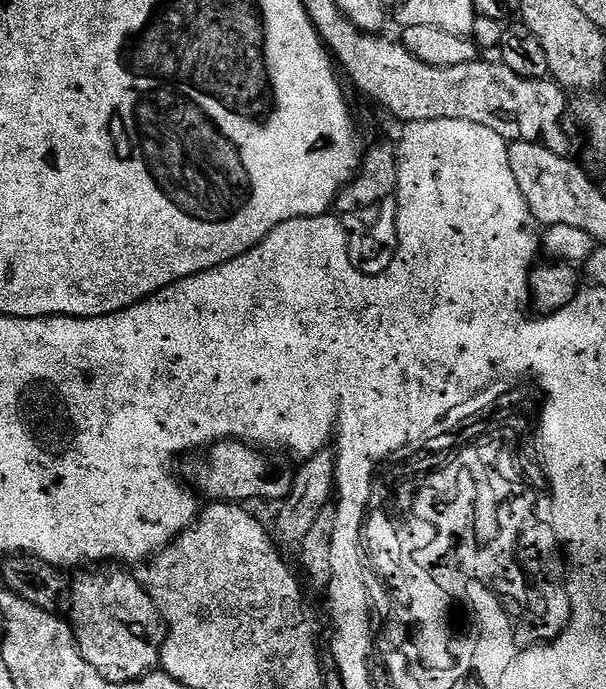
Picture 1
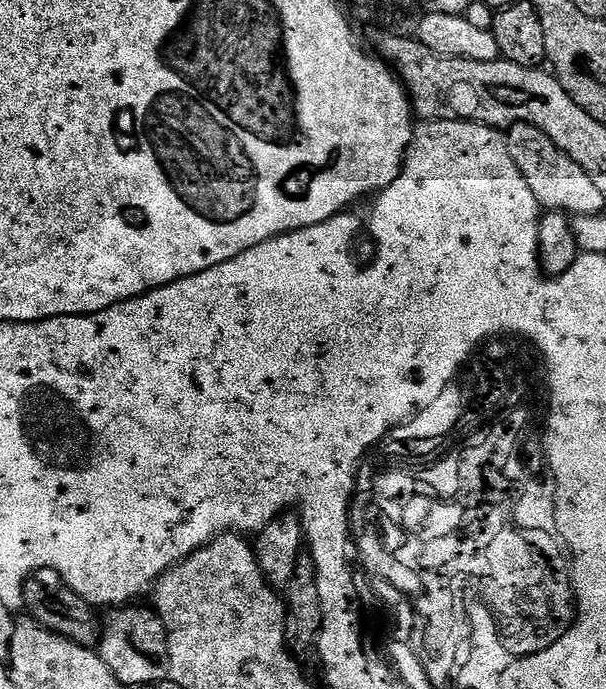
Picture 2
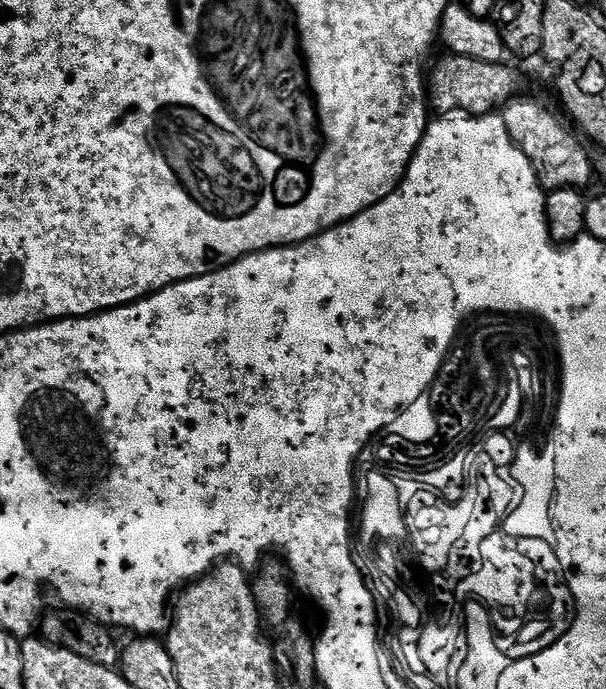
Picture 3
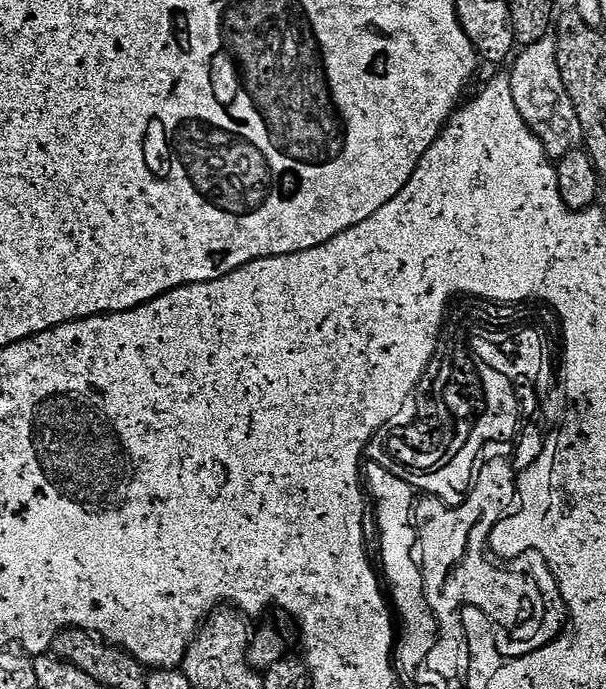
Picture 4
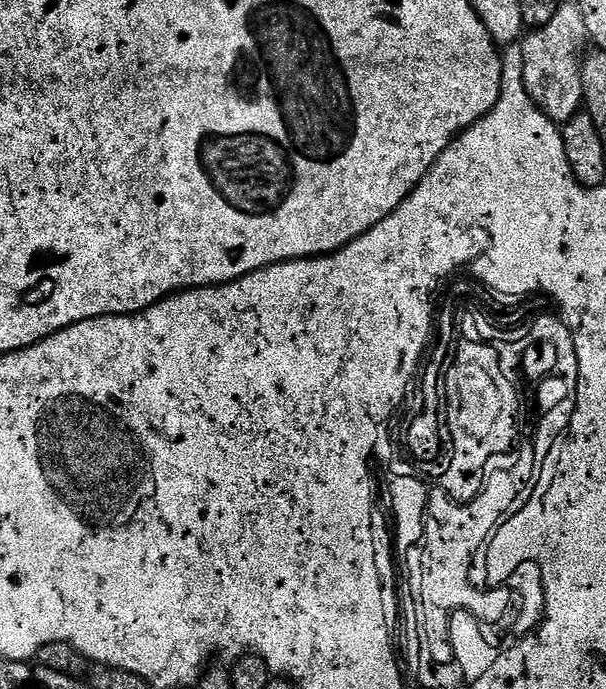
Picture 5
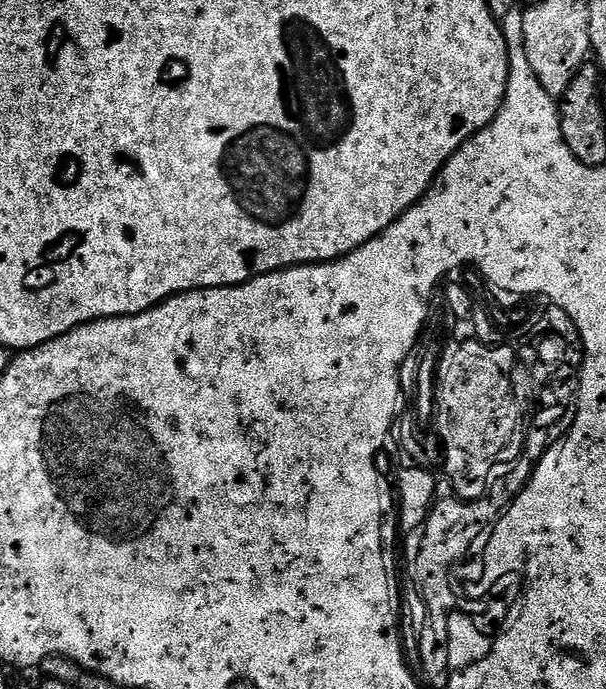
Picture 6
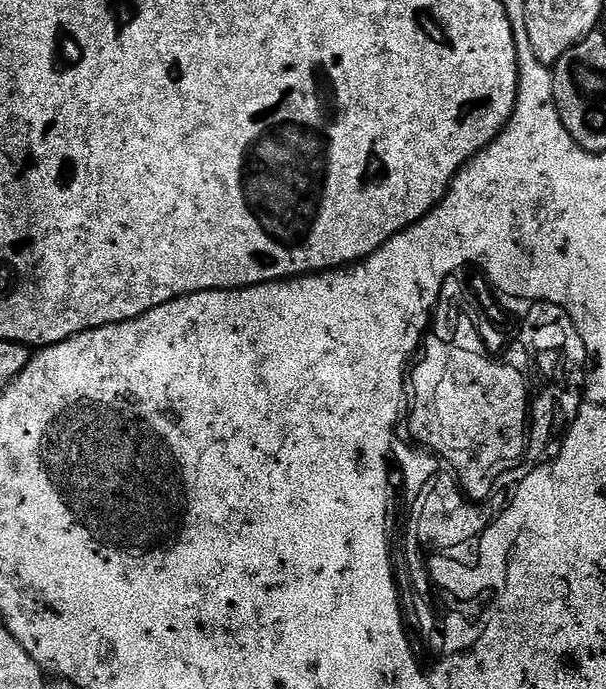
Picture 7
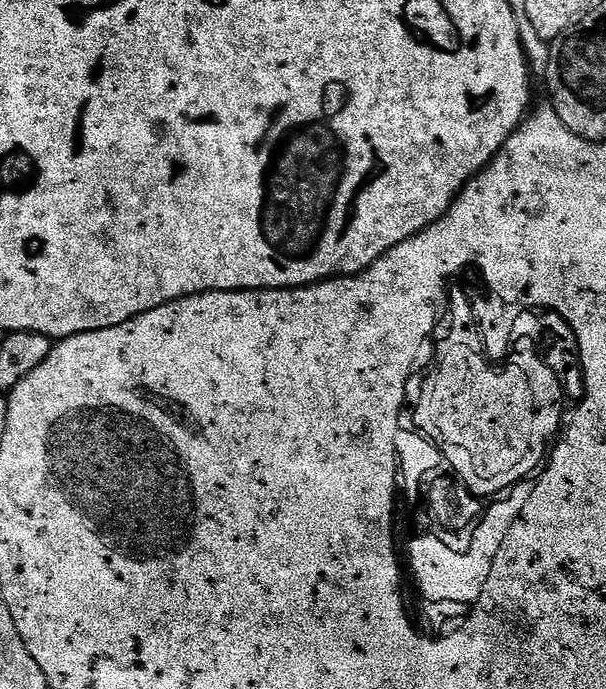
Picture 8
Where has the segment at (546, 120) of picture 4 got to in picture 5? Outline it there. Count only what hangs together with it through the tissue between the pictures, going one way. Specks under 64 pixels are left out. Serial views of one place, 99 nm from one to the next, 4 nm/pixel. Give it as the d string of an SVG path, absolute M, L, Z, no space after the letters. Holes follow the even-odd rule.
M564 2L546 23L529 31L522 40L524 86L528 96L557 126L563 126L571 116L581 111L584 102L584 87L580 82L582 60L579 55L576 57L576 47L583 36L584 23L579 6L574 2Z

